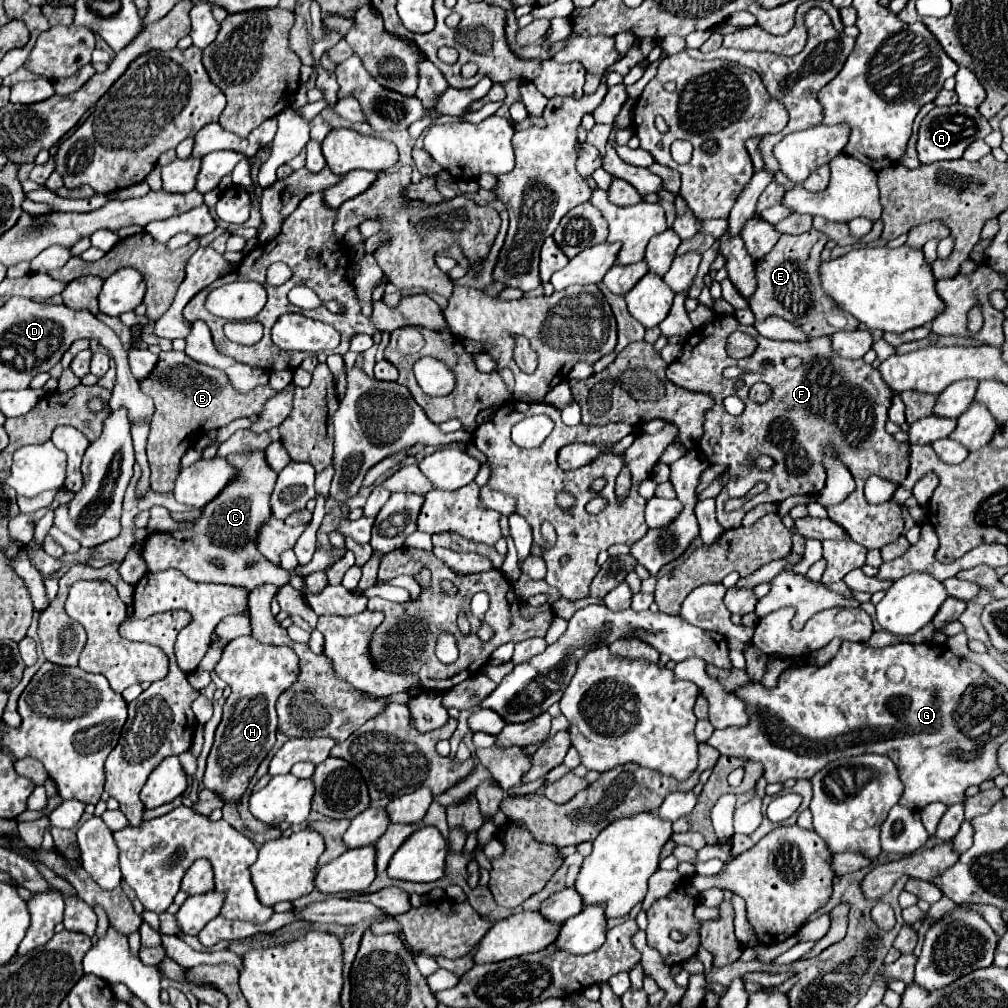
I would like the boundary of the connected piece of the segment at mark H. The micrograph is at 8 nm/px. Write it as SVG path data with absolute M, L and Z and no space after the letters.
M240 636L224 648L214 672L232 688L232 694L224 704L224 718L208 756L204 786L218 794L224 804L238 806L260 762L276 742L276 702L298 680L298 656L290 646L268 646L250 636Z

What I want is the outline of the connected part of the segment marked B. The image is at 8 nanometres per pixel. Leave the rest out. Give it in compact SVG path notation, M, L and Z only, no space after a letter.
M160 352L160 362L156 364L152 376L140 382L144 394L148 394L154 404L154 422L148 436L148 464L152 470L150 488L154 492L172 492L174 480L180 472L180 458L196 440L214 428L222 428L236 418L256 418L264 402L276 392L270 386L258 386L250 392L236 392L228 376L216 368L194 362L184 352Z

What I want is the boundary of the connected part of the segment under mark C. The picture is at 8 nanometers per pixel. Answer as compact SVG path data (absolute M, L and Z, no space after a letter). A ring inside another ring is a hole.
M264 450L230 454L228 462L238 468L236 480L228 484L224 492L204 508L204 514L194 522L194 526L182 532L156 532L148 536L142 556L150 572L176 568L192 582L228 584L244 588L248 592L266 582L274 582L274 586L282 588L290 582L292 573L272 564L256 550L256 532L272 514L270 494L278 474L268 468L268 462L264 460ZM210 558L220 558L224 562L224 568L216 568L214 564L210 564ZM250 558L254 558L254 564L248 568L246 562Z

